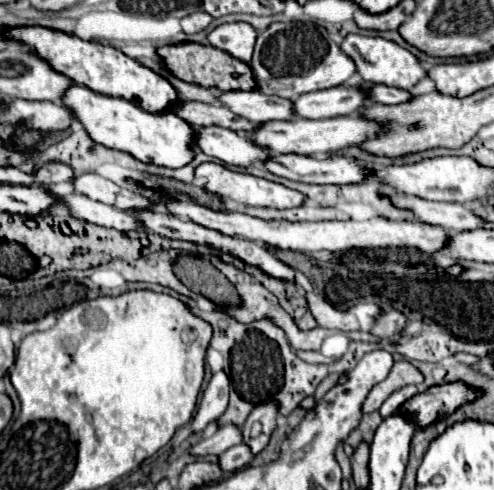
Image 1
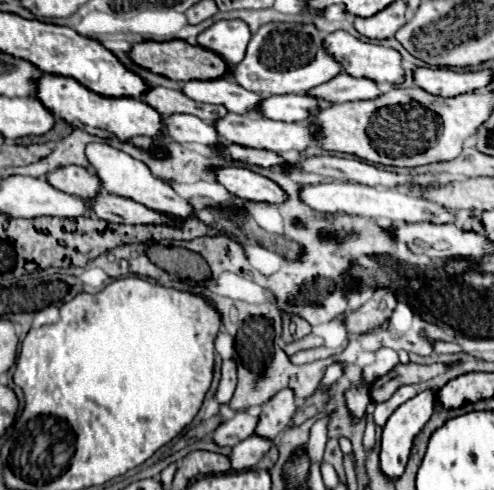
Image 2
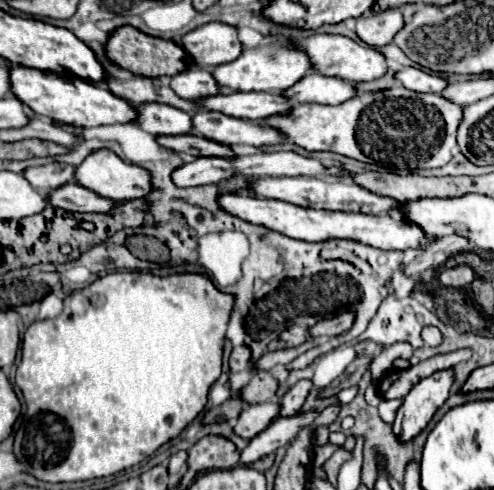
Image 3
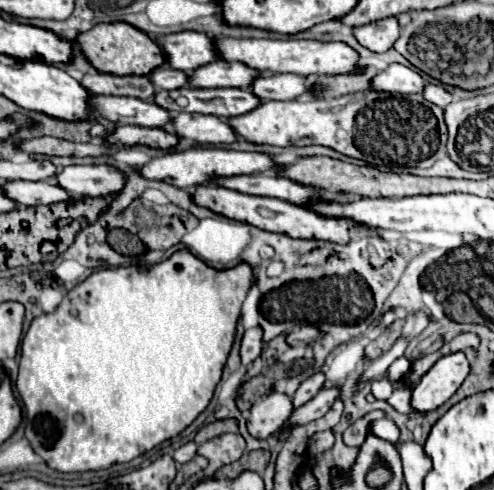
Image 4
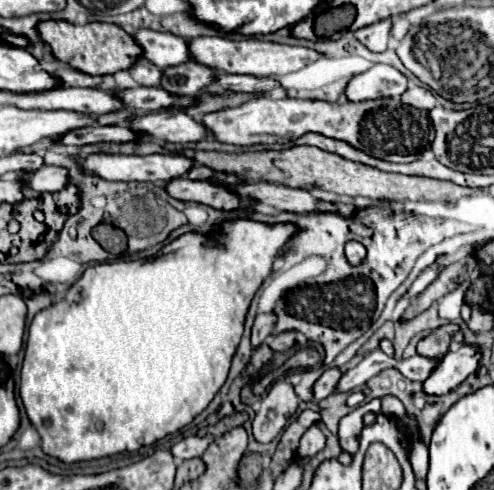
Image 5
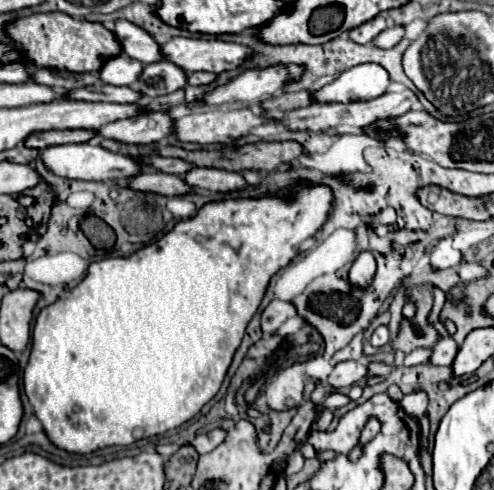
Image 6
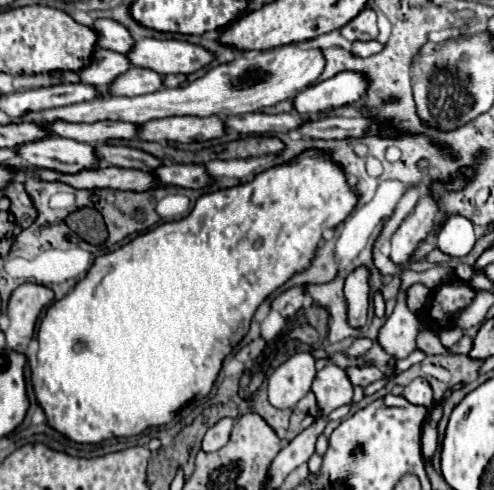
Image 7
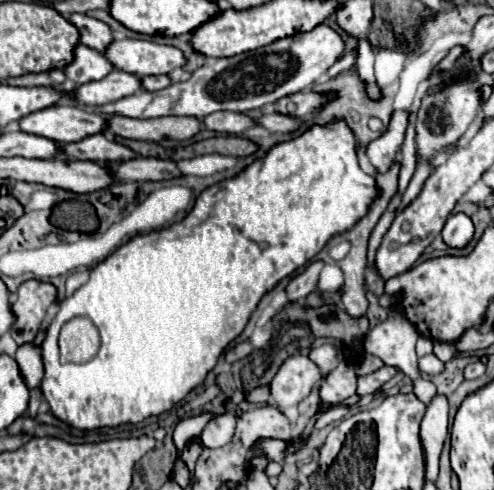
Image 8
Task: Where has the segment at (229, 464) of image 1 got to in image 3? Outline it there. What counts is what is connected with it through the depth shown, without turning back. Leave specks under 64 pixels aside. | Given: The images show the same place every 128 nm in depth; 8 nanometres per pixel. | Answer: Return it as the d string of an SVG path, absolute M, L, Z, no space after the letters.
M308 410L308 412L298 412L296 416L280 416L280 418L276 418L264 432L260 432L256 438L250 440L246 450L242 450L240 462L252 464L252 462L260 460L262 456L272 454L280 446L286 446L288 442L292 442L296 438L296 434L302 428L310 426L316 416L318 416L316 410Z

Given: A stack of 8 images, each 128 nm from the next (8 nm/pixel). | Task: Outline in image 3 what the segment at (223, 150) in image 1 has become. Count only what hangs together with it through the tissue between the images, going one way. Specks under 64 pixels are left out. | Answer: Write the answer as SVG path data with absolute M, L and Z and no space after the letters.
M140 104L134 108L136 112L140 112L140 116L136 116L132 124L144 132L170 134L170 136L192 132L192 118L180 108L168 104Z

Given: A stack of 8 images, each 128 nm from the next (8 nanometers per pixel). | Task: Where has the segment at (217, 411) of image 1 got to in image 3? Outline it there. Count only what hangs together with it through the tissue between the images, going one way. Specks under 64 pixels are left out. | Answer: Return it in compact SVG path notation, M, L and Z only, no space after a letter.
M236 346L232 350L232 356L230 356L230 370L232 372L242 372L242 370L248 370L250 368L250 358L252 358L252 352L248 352L248 346Z

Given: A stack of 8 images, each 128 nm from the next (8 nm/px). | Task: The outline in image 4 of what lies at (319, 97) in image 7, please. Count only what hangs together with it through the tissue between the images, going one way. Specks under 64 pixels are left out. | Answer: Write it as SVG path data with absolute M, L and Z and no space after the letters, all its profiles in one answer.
M390 64L386 70L378 72L370 86L376 92L396 92L396 94L416 94L422 92L424 82L418 72L402 66L402 64Z

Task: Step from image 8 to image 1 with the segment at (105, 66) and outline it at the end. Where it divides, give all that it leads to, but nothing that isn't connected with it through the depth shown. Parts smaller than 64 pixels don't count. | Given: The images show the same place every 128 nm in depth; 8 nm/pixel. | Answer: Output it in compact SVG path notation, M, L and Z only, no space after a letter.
M228 90L218 96L218 102L228 106L236 116L258 124L268 120L290 120L294 116L290 100L268 96L258 90Z

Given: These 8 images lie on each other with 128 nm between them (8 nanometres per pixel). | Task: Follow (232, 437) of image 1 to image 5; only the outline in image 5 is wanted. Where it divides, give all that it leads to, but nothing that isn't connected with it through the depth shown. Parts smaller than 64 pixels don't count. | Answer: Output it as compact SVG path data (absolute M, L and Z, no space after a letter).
M278 380L260 400L260 408L252 422L254 438L258 442L272 442L282 432L296 408L298 396L294 392L294 386L286 380Z

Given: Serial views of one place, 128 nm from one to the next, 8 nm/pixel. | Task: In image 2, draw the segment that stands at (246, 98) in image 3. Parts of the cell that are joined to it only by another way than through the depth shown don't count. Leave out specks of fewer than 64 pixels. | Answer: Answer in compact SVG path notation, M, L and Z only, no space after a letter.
M304 94L268 96L264 98L264 104L256 108L256 114L282 122L304 122L316 112L318 112L318 100Z

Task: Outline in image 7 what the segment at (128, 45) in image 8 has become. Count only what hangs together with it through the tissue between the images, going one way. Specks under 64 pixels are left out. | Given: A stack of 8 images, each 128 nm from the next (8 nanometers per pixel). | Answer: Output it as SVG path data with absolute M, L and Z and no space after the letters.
M142 38L142 40L136 40L136 48L132 48L132 52L128 52L126 58L130 60L132 66L148 68L158 74L190 74L190 72L196 72L196 70L204 68L206 64L210 64L214 56L200 46L190 44L190 42L182 42L182 40Z

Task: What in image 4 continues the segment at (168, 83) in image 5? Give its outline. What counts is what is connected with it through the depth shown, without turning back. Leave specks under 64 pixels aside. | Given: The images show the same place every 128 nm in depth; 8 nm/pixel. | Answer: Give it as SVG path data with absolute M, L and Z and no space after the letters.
M212 60L204 68L196 68L188 74L190 88L250 88L254 78L262 76L258 70L252 70L240 62Z

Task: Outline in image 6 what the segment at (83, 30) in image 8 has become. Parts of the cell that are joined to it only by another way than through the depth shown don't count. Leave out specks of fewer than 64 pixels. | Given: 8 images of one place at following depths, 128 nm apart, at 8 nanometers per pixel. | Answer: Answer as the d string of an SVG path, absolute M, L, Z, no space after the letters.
M116 20L114 24L116 26L112 32L116 40L120 42L124 54L128 54L134 60L140 60L142 64L152 64L152 62L162 60L158 42L148 32L130 24L128 20Z

